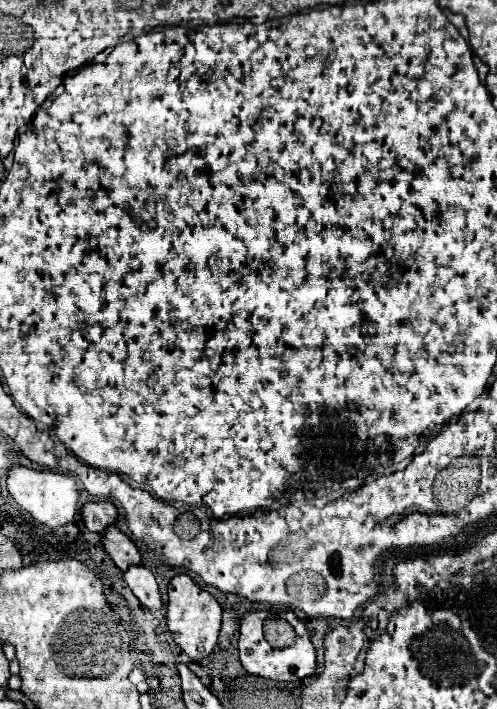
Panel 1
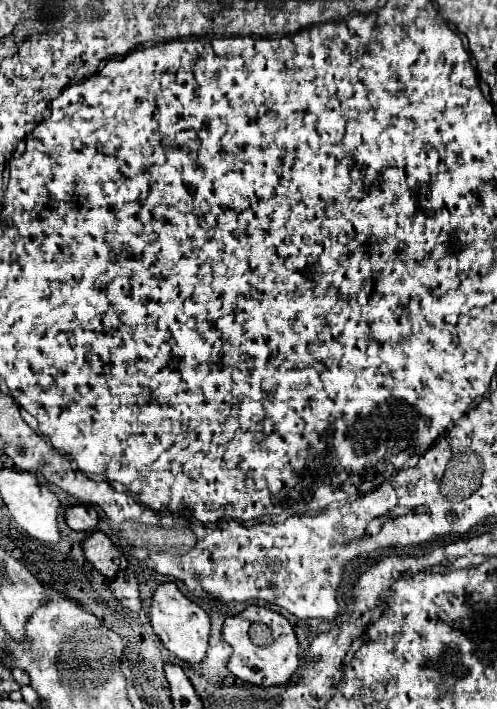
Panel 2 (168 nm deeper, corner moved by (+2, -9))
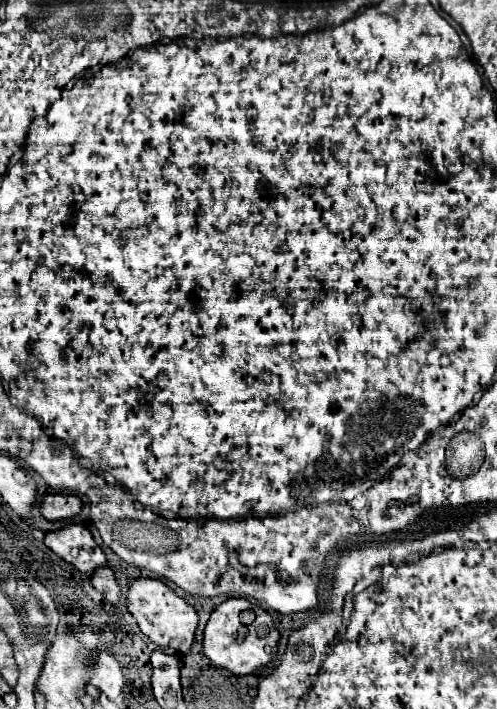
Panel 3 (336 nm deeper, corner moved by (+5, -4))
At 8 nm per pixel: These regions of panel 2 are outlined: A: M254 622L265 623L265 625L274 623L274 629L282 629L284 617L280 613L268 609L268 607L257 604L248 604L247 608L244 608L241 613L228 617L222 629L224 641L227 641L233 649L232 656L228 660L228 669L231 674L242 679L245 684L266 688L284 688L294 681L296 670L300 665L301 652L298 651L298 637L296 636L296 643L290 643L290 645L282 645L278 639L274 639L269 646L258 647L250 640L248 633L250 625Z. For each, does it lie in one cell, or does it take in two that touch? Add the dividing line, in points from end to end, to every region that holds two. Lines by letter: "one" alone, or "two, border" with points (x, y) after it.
A: one

